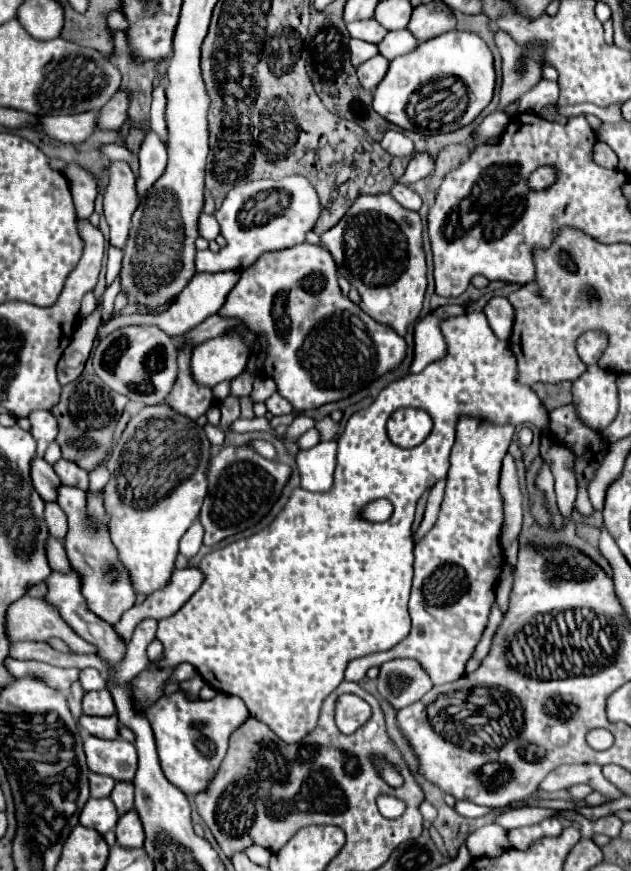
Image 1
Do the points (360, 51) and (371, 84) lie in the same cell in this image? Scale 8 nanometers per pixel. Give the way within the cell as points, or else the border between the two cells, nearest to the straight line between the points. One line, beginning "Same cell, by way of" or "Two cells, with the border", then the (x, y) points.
Two cells, with the border (356, 69), (360, 65), (363, 65), (367, 60), (373, 58), (373, 56), (379, 54)

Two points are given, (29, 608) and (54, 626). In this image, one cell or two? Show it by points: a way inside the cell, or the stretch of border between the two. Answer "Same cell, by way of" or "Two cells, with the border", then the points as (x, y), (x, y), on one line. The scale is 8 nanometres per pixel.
Same cell, by way of (44, 613)

